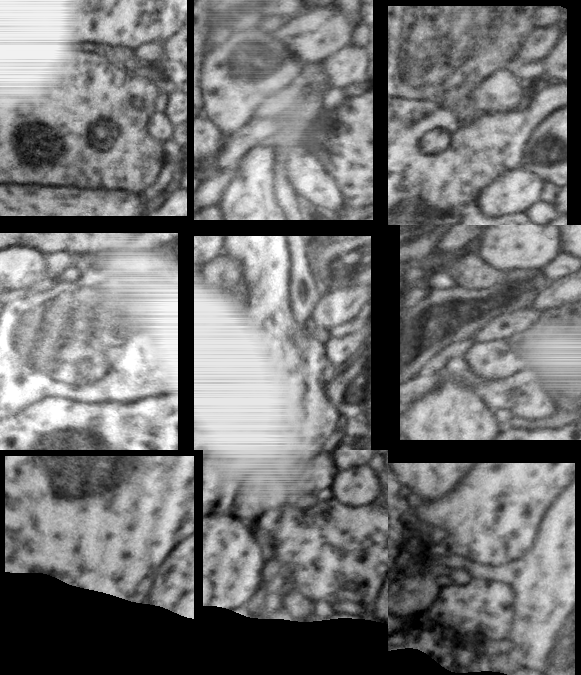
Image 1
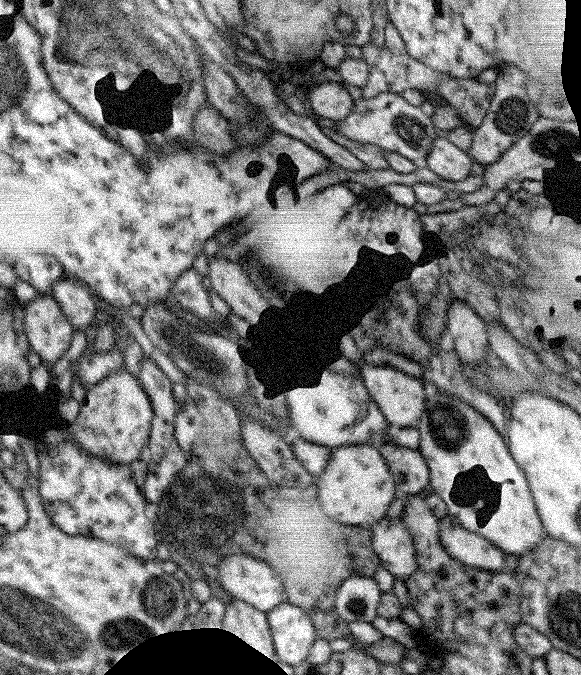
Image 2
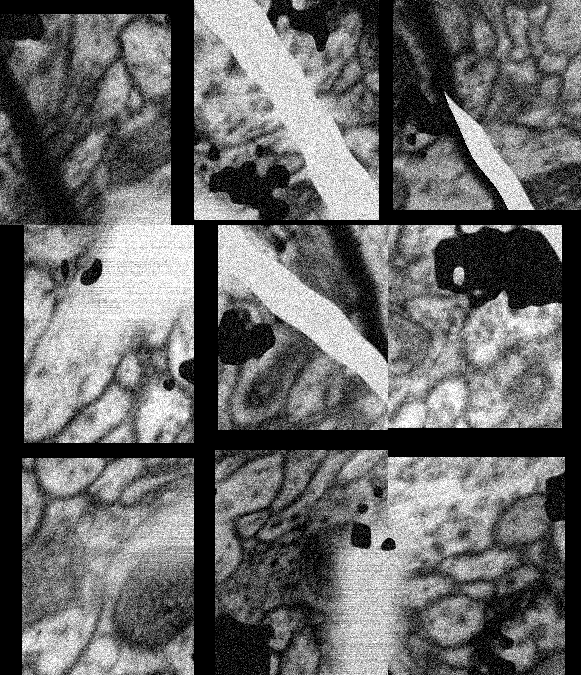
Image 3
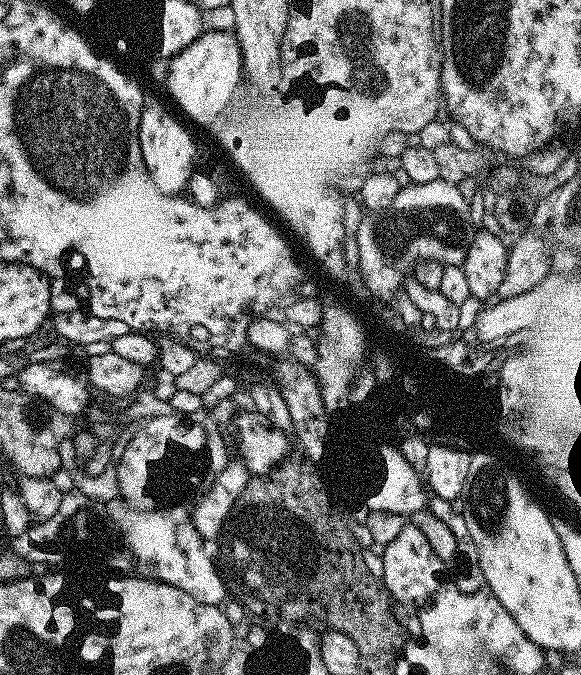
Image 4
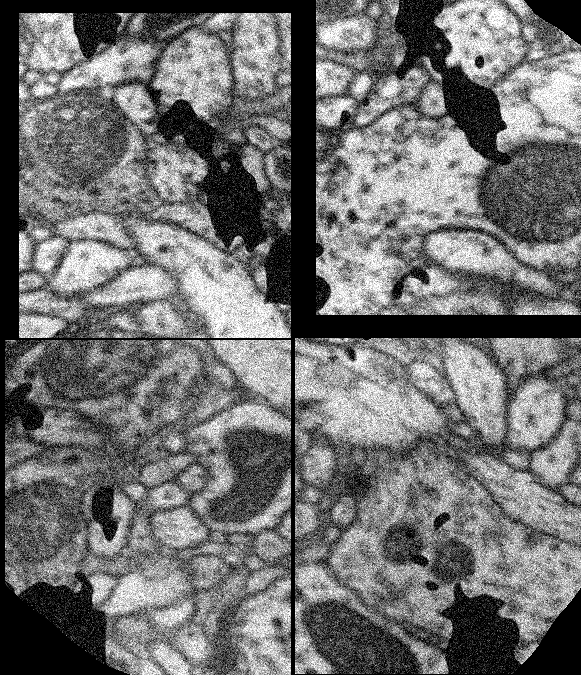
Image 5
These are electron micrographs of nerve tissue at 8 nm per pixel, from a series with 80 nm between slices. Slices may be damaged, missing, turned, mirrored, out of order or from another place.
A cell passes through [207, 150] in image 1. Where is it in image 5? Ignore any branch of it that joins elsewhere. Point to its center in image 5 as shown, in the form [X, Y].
[318, 467]

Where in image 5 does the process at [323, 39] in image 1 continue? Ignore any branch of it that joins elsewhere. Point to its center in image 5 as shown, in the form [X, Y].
[178, 529]

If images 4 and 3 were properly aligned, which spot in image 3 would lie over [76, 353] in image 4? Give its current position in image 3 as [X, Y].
[509, 592]

